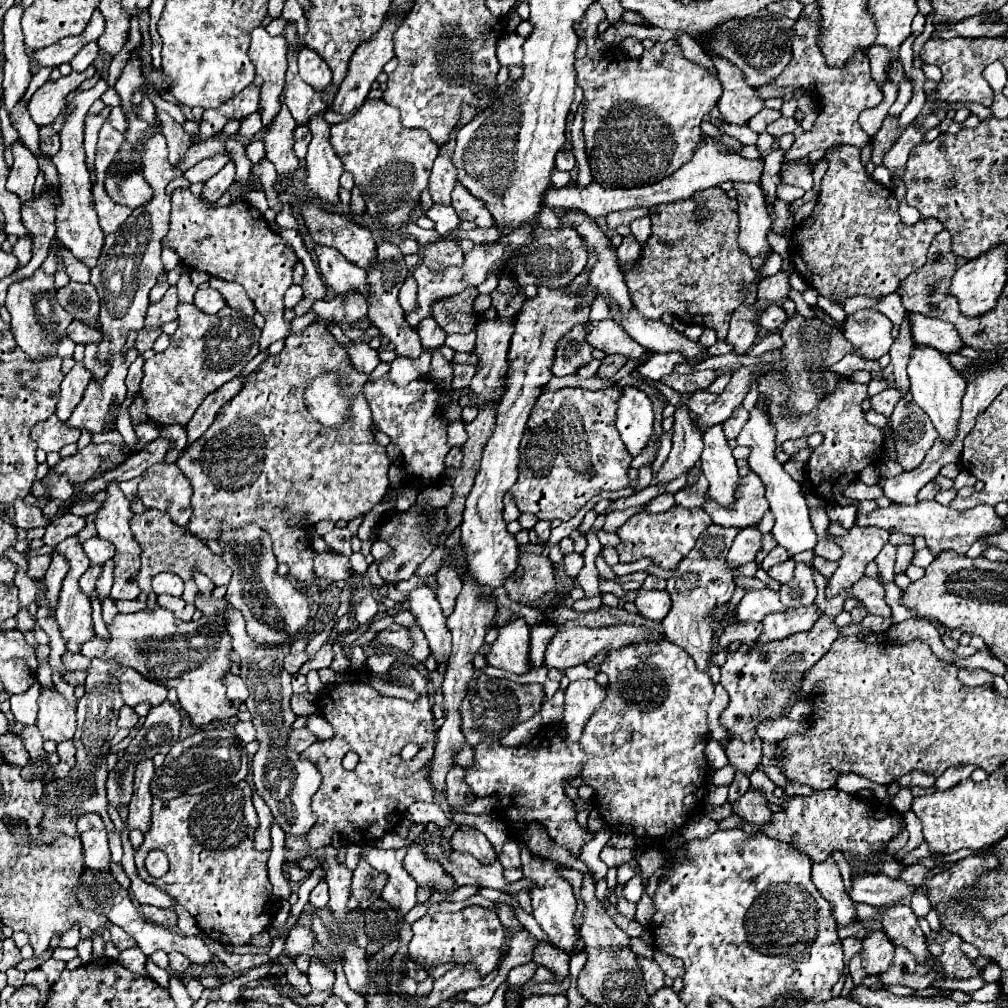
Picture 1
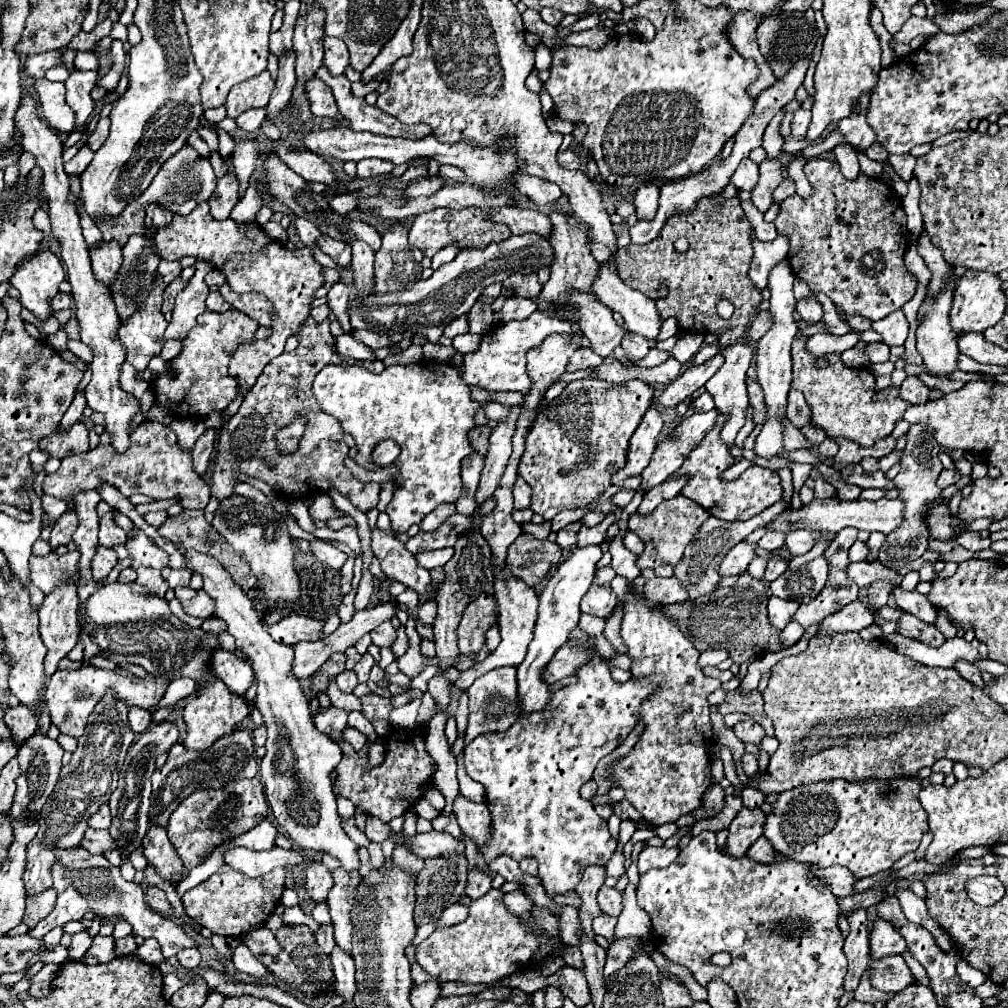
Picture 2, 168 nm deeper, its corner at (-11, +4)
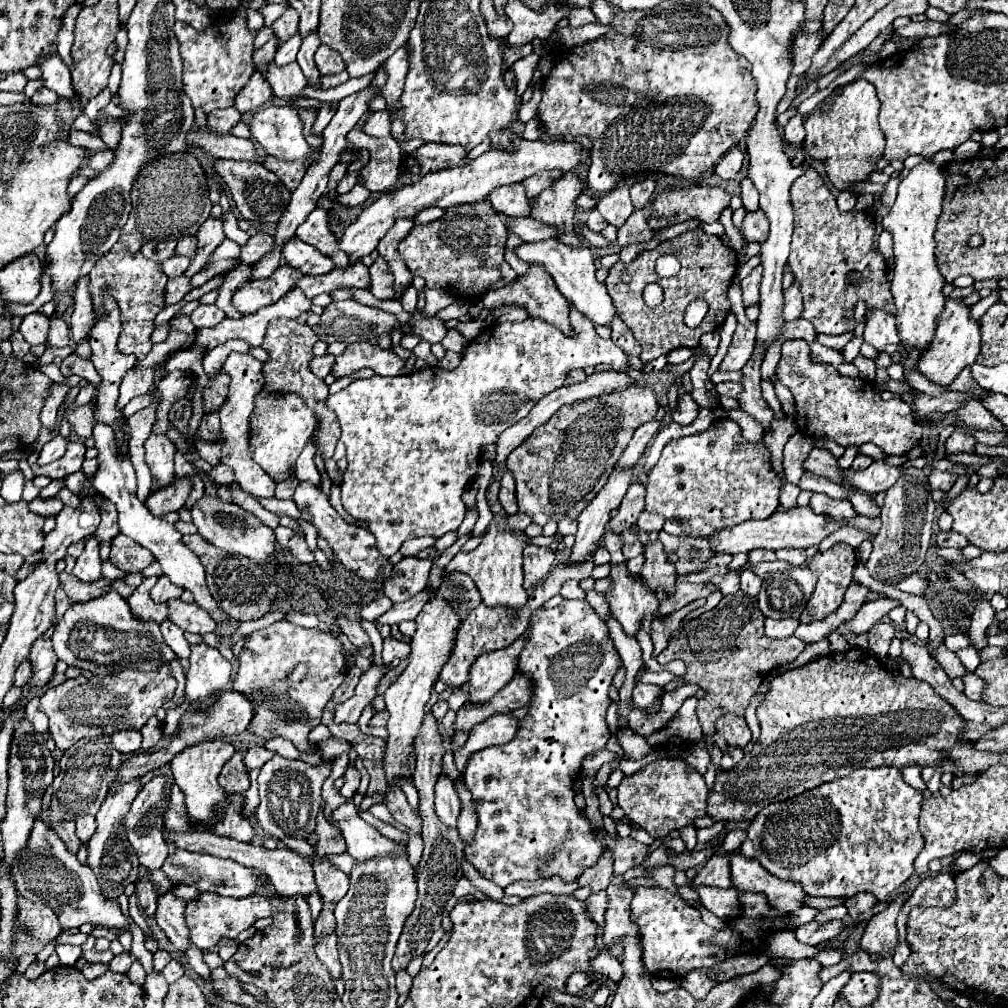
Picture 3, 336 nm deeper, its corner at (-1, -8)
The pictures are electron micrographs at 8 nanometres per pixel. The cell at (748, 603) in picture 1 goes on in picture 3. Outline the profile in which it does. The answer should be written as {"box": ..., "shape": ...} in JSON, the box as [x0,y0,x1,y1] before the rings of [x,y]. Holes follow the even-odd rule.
{"box":[765,618,799,638],"shape":[[[765,618],[765,636],[769,638],[789,638],[793,636],[799,620],[795,618],[785,618],[785,620],[771,620]]]}

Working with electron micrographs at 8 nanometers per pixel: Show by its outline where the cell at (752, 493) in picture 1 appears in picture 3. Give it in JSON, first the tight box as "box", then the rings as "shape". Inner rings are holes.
{"box":[645,418,781,536],"shape":[[[723,418],[723,420],[715,420],[709,430],[695,436],[683,436],[683,438],[671,440],[663,448],[659,462],[649,474],[645,510],[665,516],[663,530],[667,534],[711,536],[711,532],[719,532],[721,528],[731,528],[747,520],[769,518],[779,506],[779,490],[781,490],[781,482],[771,468],[771,456],[765,444],[745,442],[741,438],[739,426],[731,418]]]}

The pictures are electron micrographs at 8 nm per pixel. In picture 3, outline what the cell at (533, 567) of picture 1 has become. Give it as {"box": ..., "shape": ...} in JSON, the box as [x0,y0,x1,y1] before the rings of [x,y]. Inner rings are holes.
{"box":[523,546,555,588],"shape":[[[527,546],[523,550],[523,572],[525,572],[525,588],[537,586],[547,572],[551,570],[551,564],[555,562],[555,554],[549,548],[541,546]]]}

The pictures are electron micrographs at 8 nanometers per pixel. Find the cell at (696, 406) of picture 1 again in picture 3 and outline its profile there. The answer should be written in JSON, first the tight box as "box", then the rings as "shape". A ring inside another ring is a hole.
{"box":[671,394,699,424],"shape":[[[683,394],[679,400],[677,400],[677,408],[671,412],[673,416],[673,422],[677,424],[691,424],[699,414],[699,406],[695,404],[695,400],[689,396],[689,394]]]}

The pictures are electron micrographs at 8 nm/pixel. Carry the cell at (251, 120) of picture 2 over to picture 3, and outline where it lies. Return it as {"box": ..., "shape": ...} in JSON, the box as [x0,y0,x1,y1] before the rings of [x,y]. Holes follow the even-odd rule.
{"box":[207,108,241,134],"shape":[[[227,108],[227,110],[217,110],[217,112],[211,112],[207,116],[207,126],[211,132],[215,134],[231,134],[231,130],[235,128],[235,124],[241,122],[241,114],[235,110],[235,108]]]}

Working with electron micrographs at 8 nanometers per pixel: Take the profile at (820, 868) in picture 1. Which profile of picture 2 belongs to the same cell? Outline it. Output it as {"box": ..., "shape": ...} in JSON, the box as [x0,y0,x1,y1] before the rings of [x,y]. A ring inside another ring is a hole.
{"box":[843,912,869,992],"shape":[[[853,912],[849,918],[851,932],[845,938],[843,952],[849,960],[849,970],[845,976],[845,990],[853,992],[869,964],[869,932],[867,932],[867,912]]]}

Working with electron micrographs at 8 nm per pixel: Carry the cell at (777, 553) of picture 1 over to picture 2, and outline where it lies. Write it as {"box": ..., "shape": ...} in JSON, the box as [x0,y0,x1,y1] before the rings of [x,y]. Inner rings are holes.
{"box":[785,530,815,556],"shape":[[[803,530],[803,532],[789,532],[787,538],[785,538],[785,546],[789,546],[793,556],[807,554],[813,548],[813,544],[815,544],[813,534],[807,532],[807,530]]]}

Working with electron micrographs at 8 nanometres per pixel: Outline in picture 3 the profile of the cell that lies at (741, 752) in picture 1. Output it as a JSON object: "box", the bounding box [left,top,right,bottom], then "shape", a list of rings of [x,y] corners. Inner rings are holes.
{"box":[717,714,751,748],"shape":[[[725,714],[717,720],[717,734],[727,740],[729,746],[745,748],[747,742],[751,740],[751,730],[745,722],[745,718],[735,716],[735,714]]]}

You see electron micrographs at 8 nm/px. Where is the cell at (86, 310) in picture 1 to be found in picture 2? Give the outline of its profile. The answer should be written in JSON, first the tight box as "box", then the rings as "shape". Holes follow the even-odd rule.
{"box":[51,294,71,312],"shape":[[[55,294],[51,300],[51,312],[59,312],[63,308],[71,308],[71,296],[69,294]]]}

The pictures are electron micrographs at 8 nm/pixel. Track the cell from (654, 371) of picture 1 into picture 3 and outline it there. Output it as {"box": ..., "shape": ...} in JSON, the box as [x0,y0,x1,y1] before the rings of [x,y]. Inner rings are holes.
{"box":[325,306,629,556],"shape":[[[571,306],[571,326],[575,336],[565,336],[555,326],[527,318],[525,322],[505,322],[487,326],[463,352],[463,360],[455,370],[425,368],[407,376],[379,376],[369,380],[353,380],[337,394],[329,394],[325,406],[333,410],[341,424],[341,442],[347,446],[347,468],[341,482],[341,500],[345,510],[369,522],[369,530],[377,538],[383,556],[393,556],[401,544],[417,536],[443,536],[459,528],[465,516],[461,494],[475,478],[481,446],[493,444],[497,436],[525,418],[537,400],[557,390],[569,370],[607,364],[613,370],[629,370],[629,360],[611,340],[597,336],[595,326]]]}

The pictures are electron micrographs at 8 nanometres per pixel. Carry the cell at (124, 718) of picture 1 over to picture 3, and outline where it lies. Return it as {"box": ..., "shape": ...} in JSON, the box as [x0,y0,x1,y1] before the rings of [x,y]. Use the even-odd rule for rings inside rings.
{"box":[113,730,141,752],"shape":[[[129,730],[129,732],[115,732],[113,734],[113,746],[123,752],[137,752],[141,748],[141,732],[139,730]]]}

